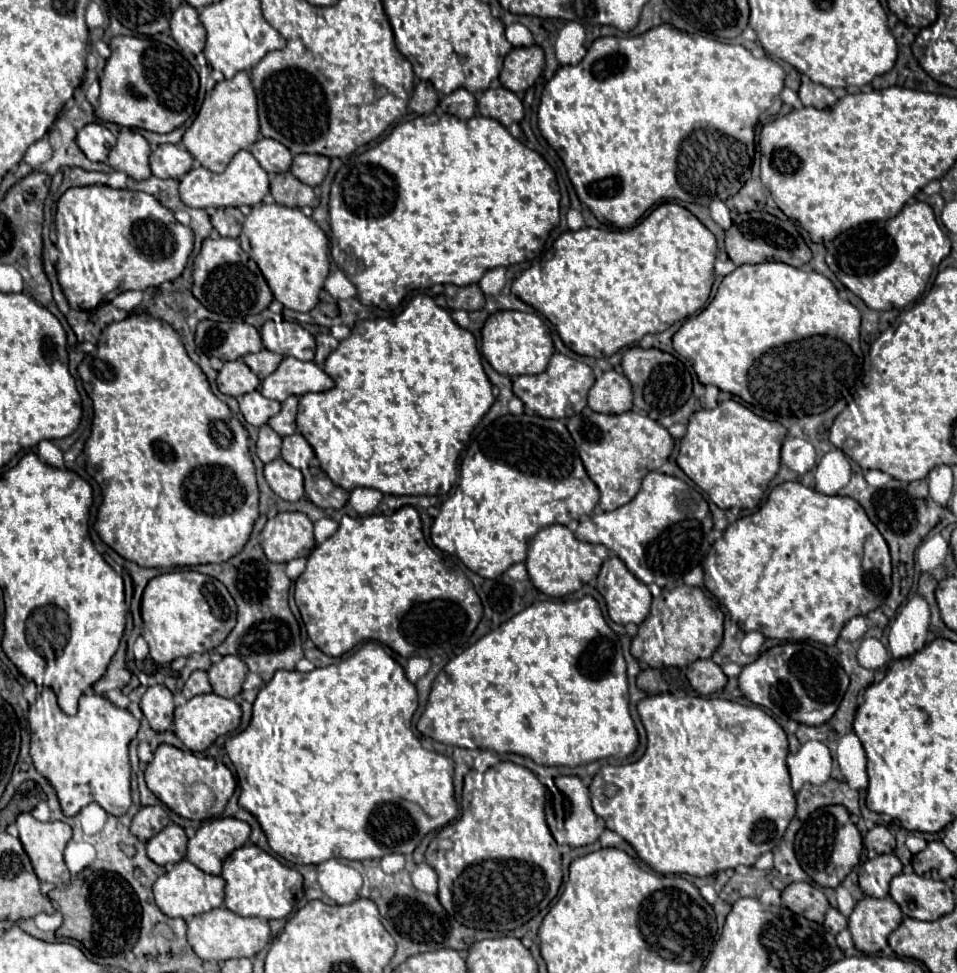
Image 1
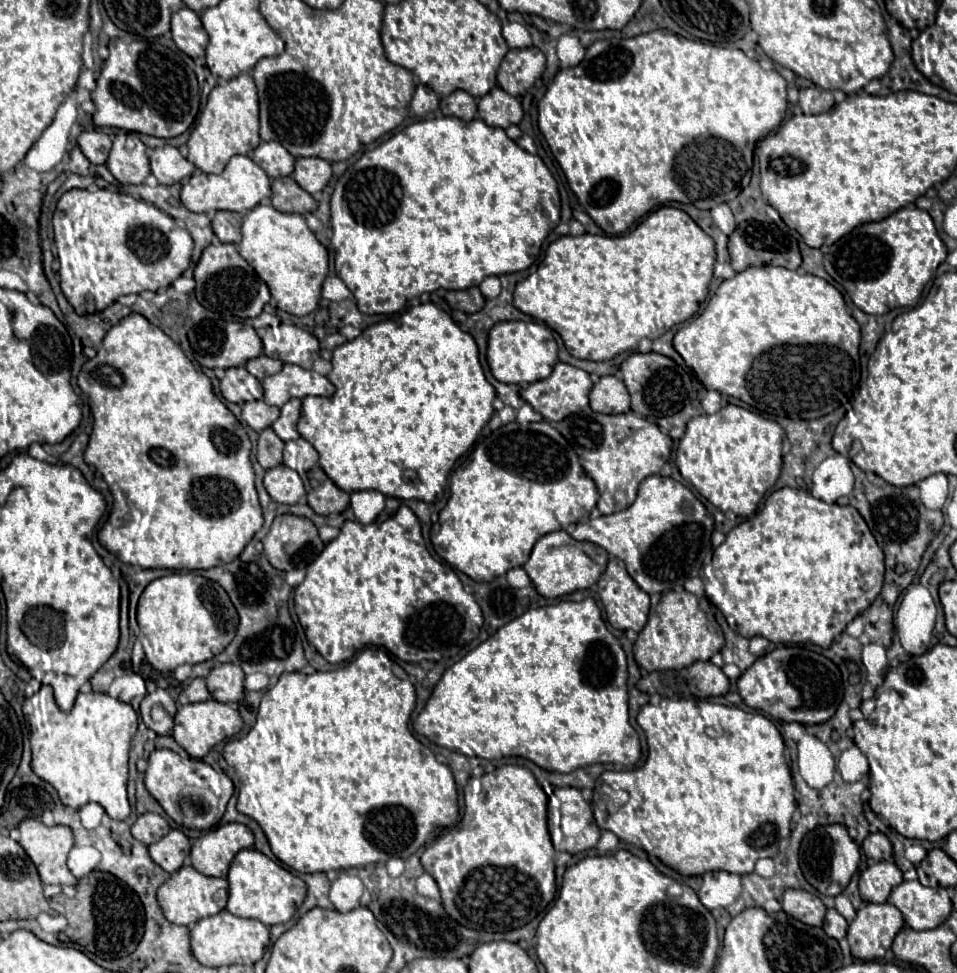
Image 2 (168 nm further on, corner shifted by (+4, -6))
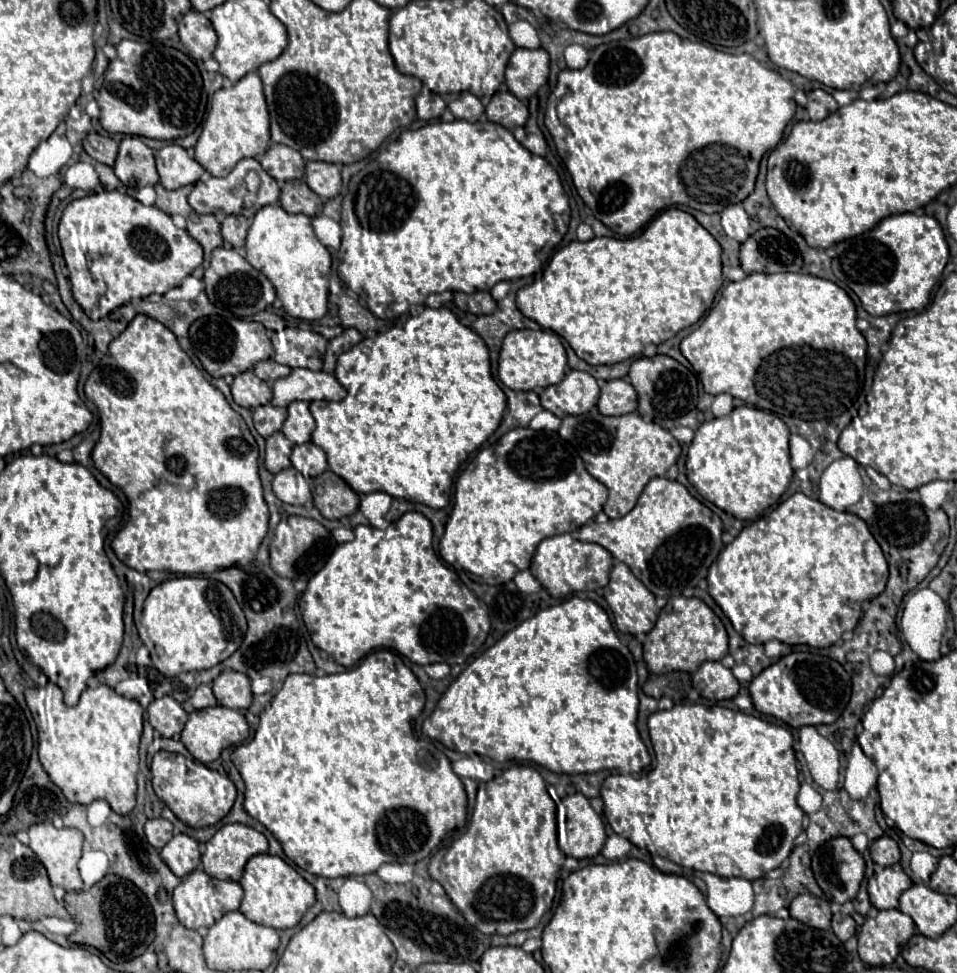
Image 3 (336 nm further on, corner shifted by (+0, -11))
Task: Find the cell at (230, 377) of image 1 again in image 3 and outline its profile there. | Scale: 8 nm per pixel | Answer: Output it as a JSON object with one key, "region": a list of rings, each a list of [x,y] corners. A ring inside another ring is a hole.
{"region":[[[245,371],[235,375],[231,393],[237,405],[255,409],[259,405],[267,405],[271,401],[271,389],[265,381],[261,381],[253,371]]]}

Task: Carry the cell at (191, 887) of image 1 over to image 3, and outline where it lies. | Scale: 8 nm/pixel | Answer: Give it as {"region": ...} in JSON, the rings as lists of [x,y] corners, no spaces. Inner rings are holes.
{"region":[[[193,871],[189,873],[173,891],[173,907],[177,913],[177,919],[181,925],[187,929],[199,929],[199,927],[209,927],[213,925],[221,915],[235,911],[243,899],[243,889],[235,881],[219,881],[209,877],[203,871]]]}

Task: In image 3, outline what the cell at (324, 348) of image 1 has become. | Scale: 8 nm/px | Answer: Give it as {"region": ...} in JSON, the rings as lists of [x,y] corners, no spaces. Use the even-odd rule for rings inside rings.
{"region":[[[345,329],[339,337],[331,339],[329,345],[327,345],[327,353],[325,353],[325,359],[323,359],[323,371],[331,373],[335,369],[335,361],[341,353],[349,351],[353,345],[357,345],[359,341],[363,339],[363,335],[357,331],[357,329]]]}

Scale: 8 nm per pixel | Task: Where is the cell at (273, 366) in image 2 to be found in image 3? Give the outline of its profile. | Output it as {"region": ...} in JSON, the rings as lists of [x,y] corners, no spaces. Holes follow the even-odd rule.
{"region":[[[267,359],[267,361],[259,361],[259,363],[253,367],[253,371],[255,371],[255,375],[257,375],[259,379],[267,381],[269,385],[273,385],[277,379],[287,377],[287,375],[291,373],[291,367],[281,365],[281,363],[273,361],[273,359]]]}

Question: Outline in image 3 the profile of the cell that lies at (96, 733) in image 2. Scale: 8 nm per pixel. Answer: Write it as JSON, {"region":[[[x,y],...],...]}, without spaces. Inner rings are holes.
{"region":[[[47,683],[43,689],[25,691],[27,707],[35,719],[39,733],[39,761],[49,775],[49,779],[63,791],[69,803],[89,805],[97,799],[105,799],[117,815],[127,815],[135,807],[137,793],[137,769],[139,769],[139,739],[143,731],[143,707],[137,701],[117,695],[107,685],[89,687],[83,691],[75,707],[63,703],[61,689],[53,683]]]}

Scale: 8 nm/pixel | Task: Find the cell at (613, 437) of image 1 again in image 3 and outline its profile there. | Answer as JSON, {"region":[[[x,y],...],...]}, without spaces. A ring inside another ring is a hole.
{"region":[[[593,407],[585,415],[565,417],[559,435],[575,447],[585,461],[585,469],[609,489],[609,499],[603,505],[603,513],[609,519],[627,515],[635,507],[643,487],[653,477],[665,475],[681,455],[681,445],[667,429],[635,413],[607,416]]]}

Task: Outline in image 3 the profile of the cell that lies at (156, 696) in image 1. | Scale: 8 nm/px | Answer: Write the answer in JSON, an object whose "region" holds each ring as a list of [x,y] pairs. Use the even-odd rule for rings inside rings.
{"region":[[[171,695],[151,701],[151,705],[147,707],[147,713],[149,713],[149,723],[163,737],[179,735],[187,721],[187,713]]]}

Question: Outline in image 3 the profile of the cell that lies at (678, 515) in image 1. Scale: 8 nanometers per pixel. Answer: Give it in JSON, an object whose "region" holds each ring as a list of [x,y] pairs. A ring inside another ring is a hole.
{"region":[[[655,477],[645,485],[637,505],[625,517],[615,521],[609,519],[607,523],[583,525],[579,529],[579,541],[599,543],[601,547],[605,547],[615,559],[629,565],[633,575],[655,597],[673,597],[673,595],[681,595],[687,587],[697,587],[697,583],[707,577],[707,569],[723,549],[721,533],[723,533],[721,519],[709,507],[705,507],[695,497],[691,497],[689,491],[679,481]]]}

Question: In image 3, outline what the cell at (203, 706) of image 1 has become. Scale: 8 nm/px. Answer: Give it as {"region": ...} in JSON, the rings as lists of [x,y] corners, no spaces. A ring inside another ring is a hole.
{"region":[[[223,705],[207,707],[189,713],[189,719],[181,731],[181,743],[187,747],[187,751],[201,763],[211,763],[215,761],[221,751],[229,745],[237,745],[249,737],[249,727],[245,721],[245,715],[235,709],[227,709]]]}

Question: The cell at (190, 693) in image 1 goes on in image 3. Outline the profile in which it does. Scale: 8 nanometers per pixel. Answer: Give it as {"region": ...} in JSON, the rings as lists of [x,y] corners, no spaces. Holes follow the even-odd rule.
{"region":[[[199,685],[189,701],[195,710],[207,709],[207,707],[215,707],[217,705],[217,699],[215,699],[215,695],[213,695],[209,685]]]}

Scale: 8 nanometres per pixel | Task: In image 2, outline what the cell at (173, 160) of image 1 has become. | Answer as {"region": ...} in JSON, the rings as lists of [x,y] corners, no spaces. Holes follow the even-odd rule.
{"region":[[[159,146],[149,150],[151,160],[151,172],[159,180],[159,184],[175,184],[191,176],[195,166],[181,156],[181,152],[175,146]]]}

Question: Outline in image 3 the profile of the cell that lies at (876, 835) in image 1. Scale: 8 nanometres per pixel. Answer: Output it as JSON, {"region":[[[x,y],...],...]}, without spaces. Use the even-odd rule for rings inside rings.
{"region":[[[887,835],[875,839],[875,841],[871,843],[869,851],[871,851],[871,859],[873,859],[877,865],[883,865],[883,867],[895,865],[895,863],[899,861],[899,857],[901,857],[897,843],[895,843],[891,837],[887,837]]]}

